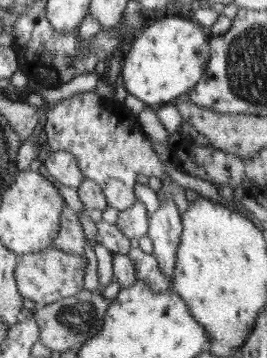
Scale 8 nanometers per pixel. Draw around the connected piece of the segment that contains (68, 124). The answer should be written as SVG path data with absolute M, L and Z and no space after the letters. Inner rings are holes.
M82 94L73 95L73 99L62 99L51 104L46 114L44 126L45 152L67 151L76 156L79 168L84 176L97 183L105 195L109 206L120 212L129 208L135 201L135 178L137 174L155 175L161 178L163 174L170 174L171 178L183 188L195 190L199 196L211 199L217 193L214 184L184 173L174 167L173 162L161 163L153 149L152 140L145 133L139 132L139 142L125 144L119 142L121 136L117 134L117 124L121 122L121 114L93 114L93 110L103 108L105 99L101 98L97 104L93 100L82 100ZM87 108L87 112L85 112Z

